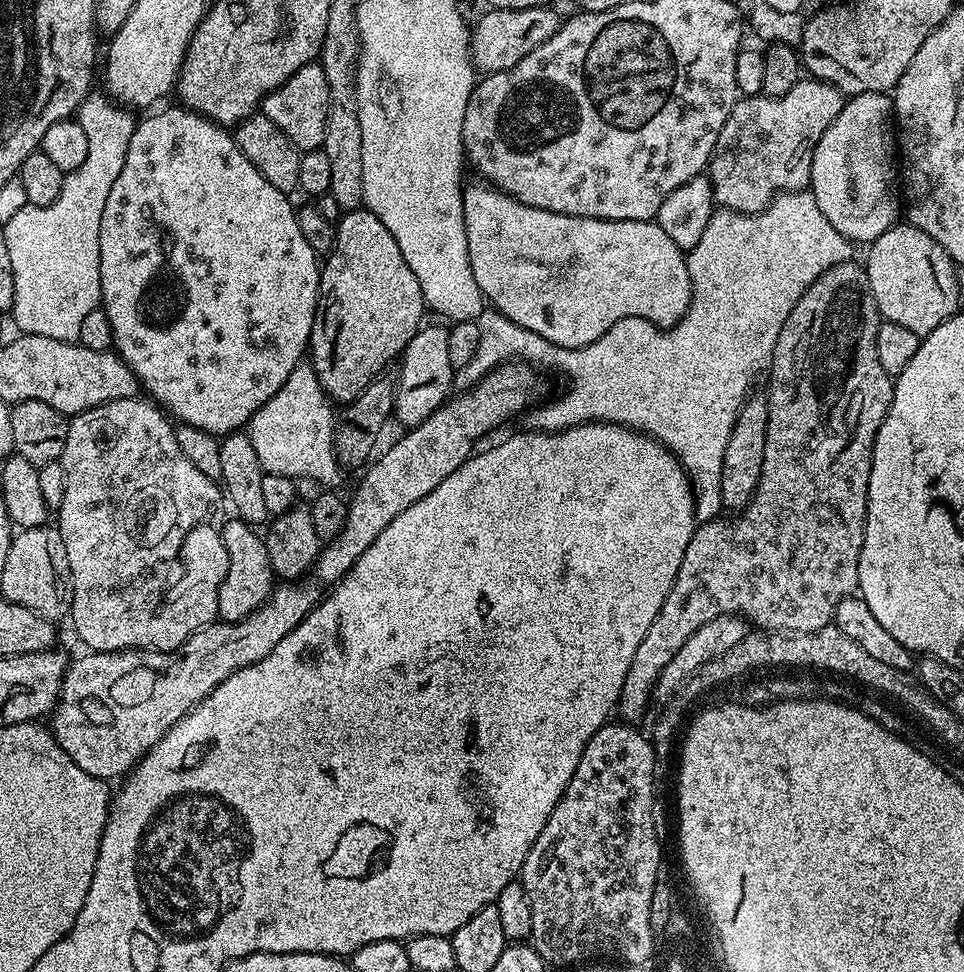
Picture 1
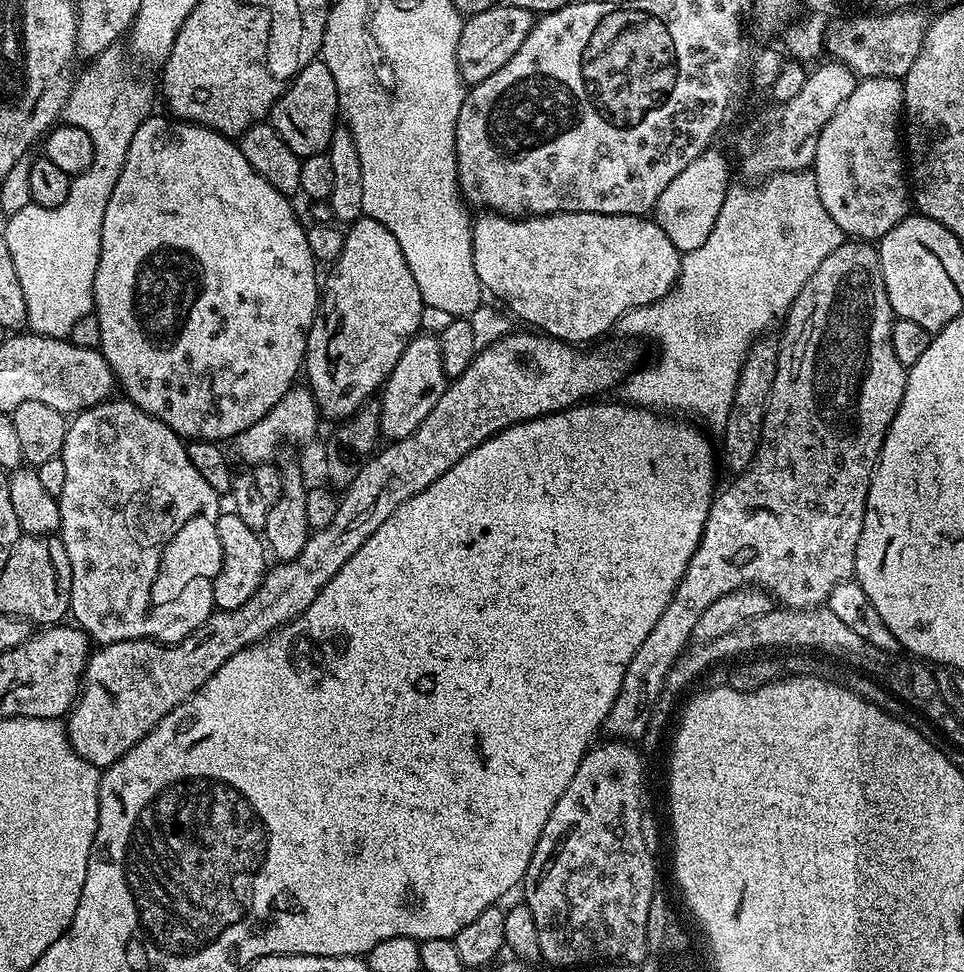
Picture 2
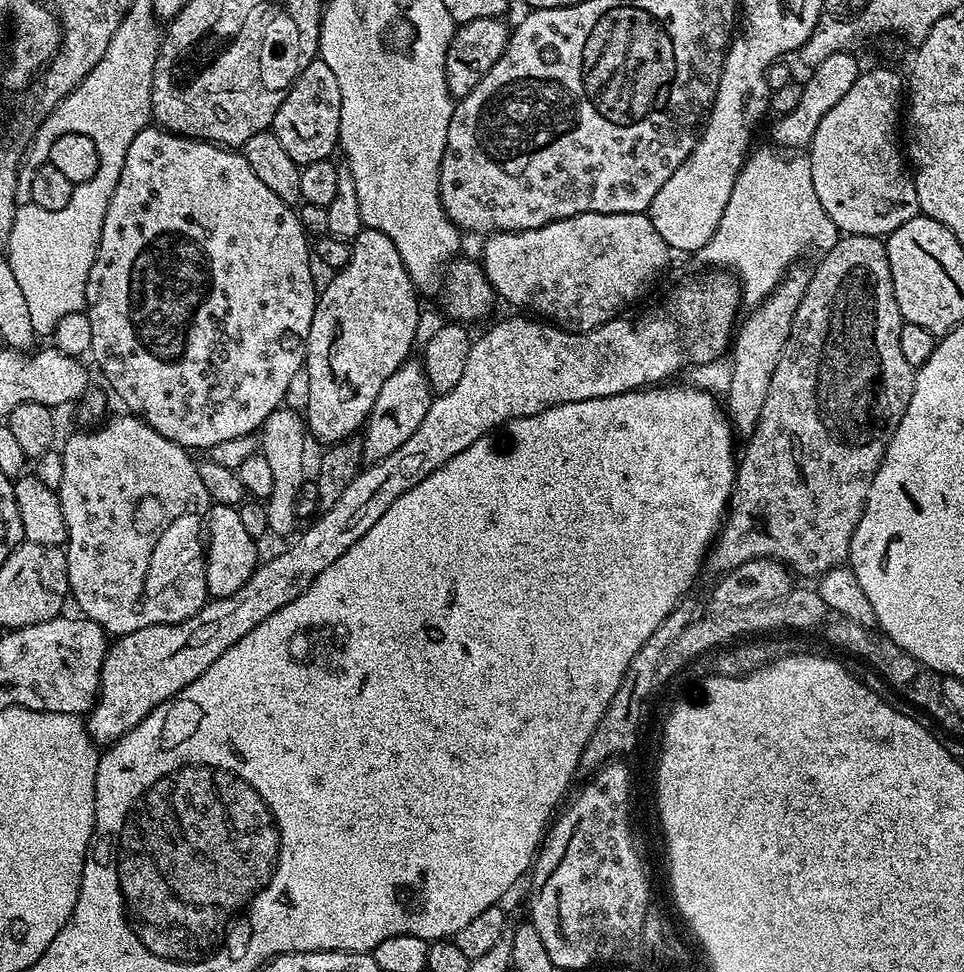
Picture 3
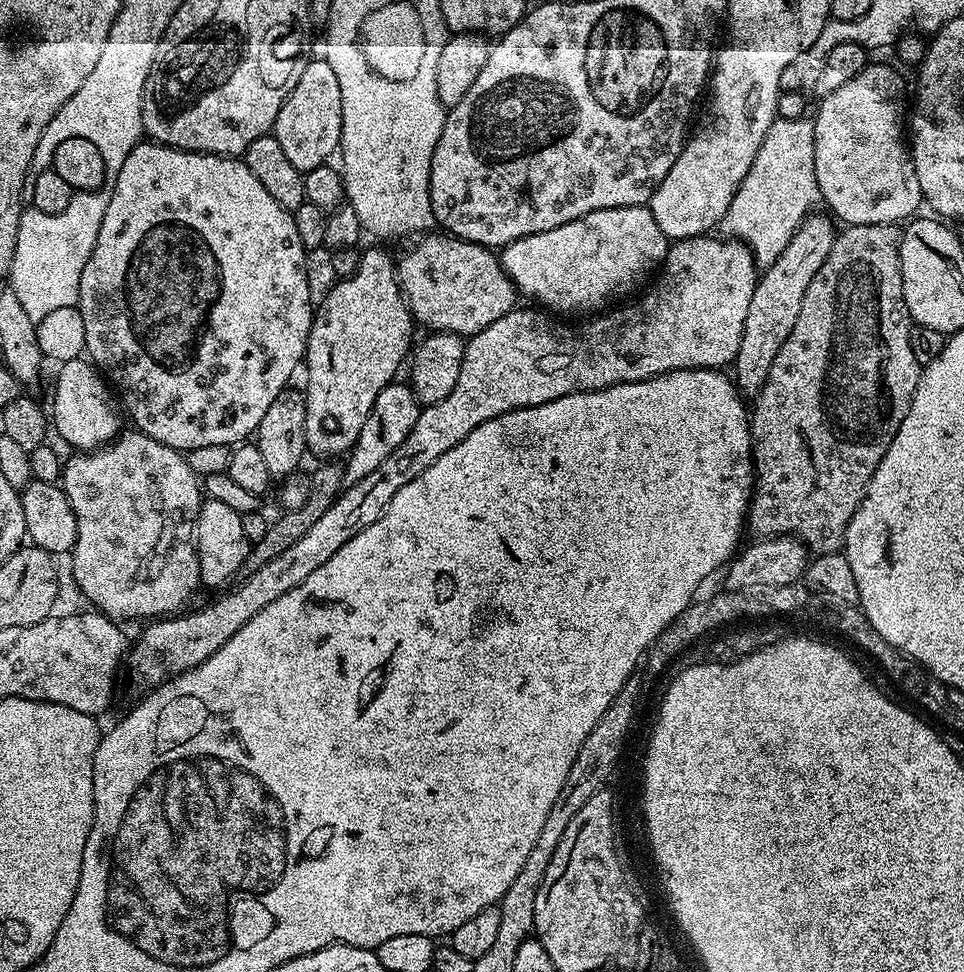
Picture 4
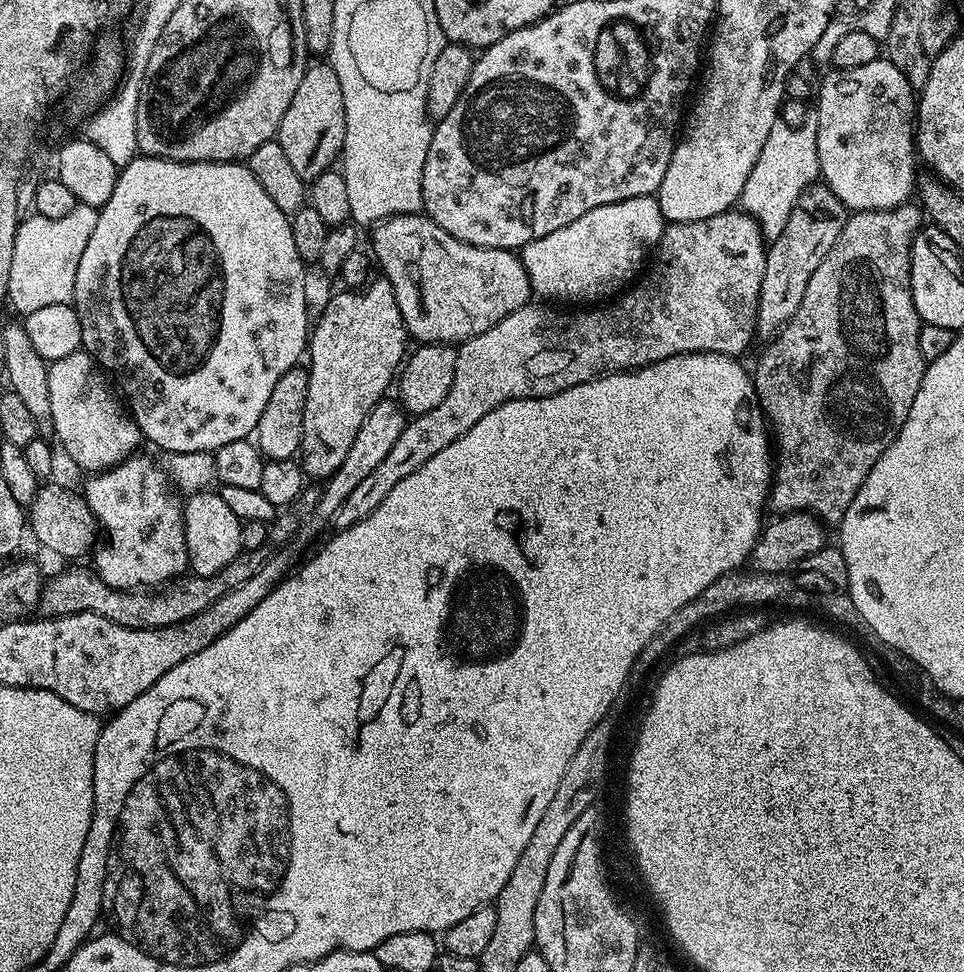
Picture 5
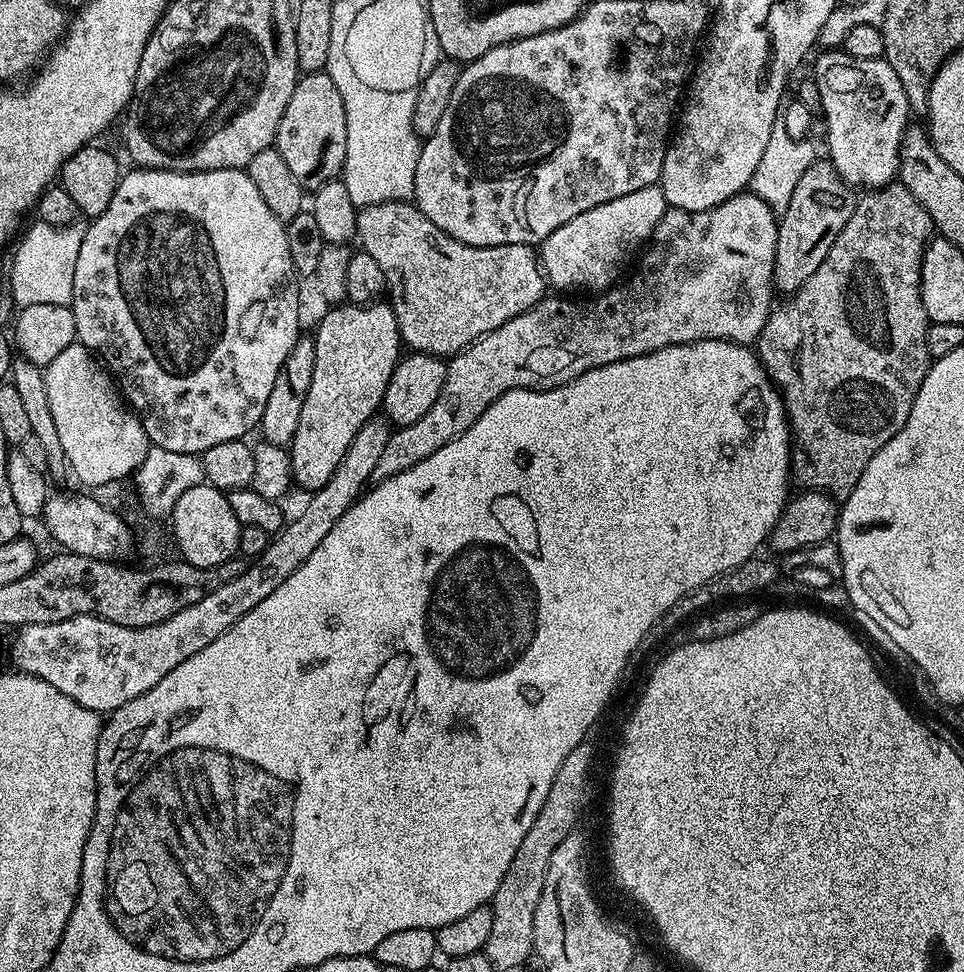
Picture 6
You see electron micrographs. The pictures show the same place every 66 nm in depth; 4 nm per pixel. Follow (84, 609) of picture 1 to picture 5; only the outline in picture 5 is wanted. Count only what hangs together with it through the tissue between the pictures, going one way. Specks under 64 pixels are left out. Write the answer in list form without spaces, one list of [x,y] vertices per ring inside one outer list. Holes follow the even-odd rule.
[[[133,454],[105,472],[89,475],[84,488],[82,487],[84,501],[90,506],[97,525],[102,529],[102,543],[95,549],[95,552],[97,551],[96,561],[94,561],[96,573],[102,578],[102,582],[123,592],[159,589],[185,575],[188,568],[188,547],[184,533],[184,510],[181,497],[170,490],[169,481],[161,465],[157,461],[155,464],[148,456],[140,455]]]

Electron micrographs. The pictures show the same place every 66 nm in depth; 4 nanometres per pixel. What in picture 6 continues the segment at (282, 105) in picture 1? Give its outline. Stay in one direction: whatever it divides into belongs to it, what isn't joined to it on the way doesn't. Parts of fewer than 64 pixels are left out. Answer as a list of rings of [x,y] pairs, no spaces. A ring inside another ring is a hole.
[[[327,71],[309,72],[297,79],[294,94],[290,94],[286,110],[282,110],[282,122],[278,122],[274,146],[278,154],[282,154],[286,167],[306,190],[321,188],[323,184],[337,179],[343,173],[346,158],[346,106],[342,106],[342,94],[338,94],[338,86],[334,86],[334,78],[330,78]]]

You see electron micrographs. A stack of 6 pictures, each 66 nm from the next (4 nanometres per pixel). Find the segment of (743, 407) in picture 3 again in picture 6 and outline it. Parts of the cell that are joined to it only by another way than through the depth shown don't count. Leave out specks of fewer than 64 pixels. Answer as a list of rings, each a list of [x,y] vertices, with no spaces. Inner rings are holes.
[[[827,158],[817,159],[806,170],[806,174],[798,178],[798,186],[794,186],[794,194],[790,194],[790,202],[776,226],[772,283],[777,293],[797,292],[806,278],[810,278],[810,274],[822,266],[826,254],[830,254],[830,246],[834,246],[834,238],[838,238],[846,222],[850,222],[857,199],[857,193],[840,177]]]

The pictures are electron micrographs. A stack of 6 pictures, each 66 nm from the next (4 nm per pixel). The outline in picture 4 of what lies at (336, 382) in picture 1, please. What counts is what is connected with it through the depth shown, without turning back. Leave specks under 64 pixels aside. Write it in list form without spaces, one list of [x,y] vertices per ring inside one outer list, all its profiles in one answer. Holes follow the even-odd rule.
[[[380,248],[363,249],[358,270],[335,283],[315,309],[306,353],[306,442],[307,451],[320,456],[316,458],[340,458],[352,449],[354,442],[358,442],[358,434],[362,434],[362,426],[366,422],[366,414],[370,414],[370,406],[374,406],[374,398],[378,398],[384,387],[397,379],[396,371],[404,359],[404,363],[409,359],[414,344],[412,311],[400,291],[394,256]]]

